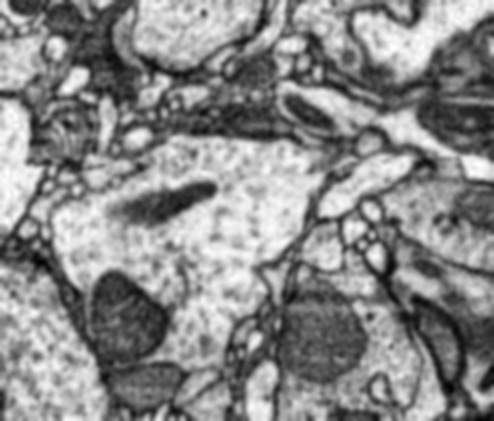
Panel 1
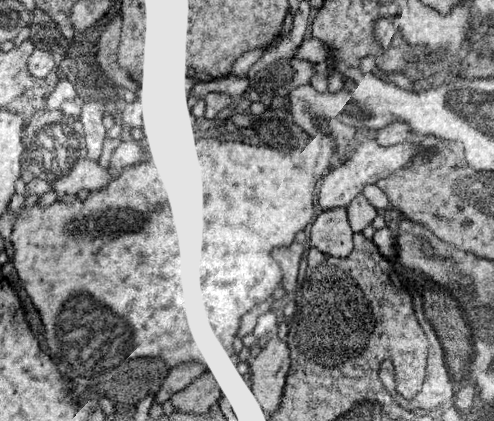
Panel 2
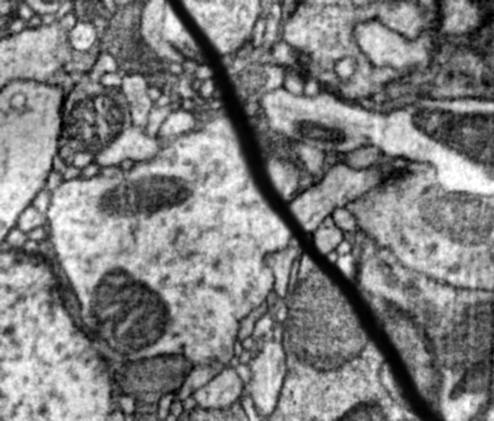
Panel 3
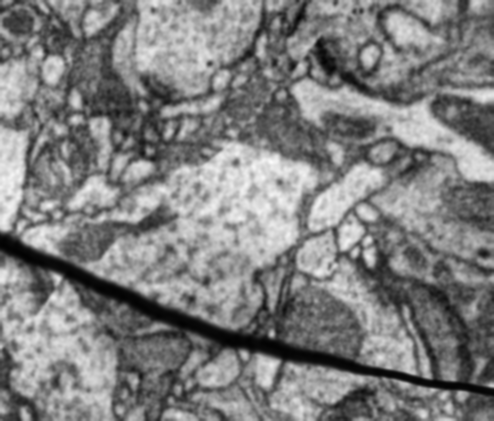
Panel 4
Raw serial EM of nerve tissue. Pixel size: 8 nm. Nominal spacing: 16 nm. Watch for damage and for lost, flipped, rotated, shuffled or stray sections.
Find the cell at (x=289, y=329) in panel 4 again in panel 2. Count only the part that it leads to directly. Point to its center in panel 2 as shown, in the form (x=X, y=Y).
(x=353, y=314)

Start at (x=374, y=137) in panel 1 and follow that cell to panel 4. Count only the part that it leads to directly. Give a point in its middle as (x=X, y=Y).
(x=386, y=151)

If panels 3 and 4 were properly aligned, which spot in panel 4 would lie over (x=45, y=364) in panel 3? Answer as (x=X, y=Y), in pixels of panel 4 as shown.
(x=57, y=335)

